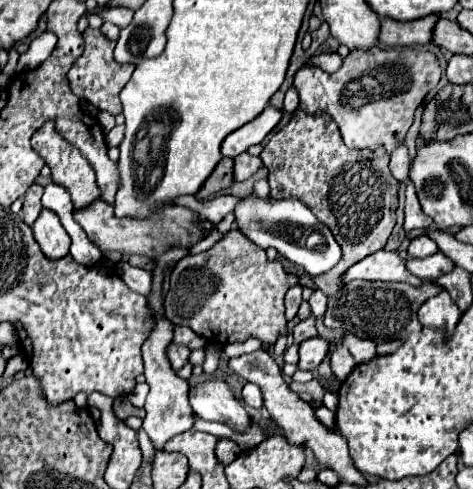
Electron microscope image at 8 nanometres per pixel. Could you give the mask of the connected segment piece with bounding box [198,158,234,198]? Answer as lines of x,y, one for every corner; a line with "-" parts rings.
222,158
216,170
210,174
210,178
204,182
204,186
198,192
198,198
210,198
218,190
232,186
232,158

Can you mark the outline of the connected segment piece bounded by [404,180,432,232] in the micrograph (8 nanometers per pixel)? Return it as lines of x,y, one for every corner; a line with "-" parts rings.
408,180
408,188
406,188
406,208
404,208
404,230
410,232
414,228
428,228
432,224
432,220
420,210
418,198
416,198
416,190
414,184

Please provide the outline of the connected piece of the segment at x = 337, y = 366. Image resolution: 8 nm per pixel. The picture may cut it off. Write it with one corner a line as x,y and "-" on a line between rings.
340,346
340,348
334,350
334,354
332,354
332,372
334,372
342,382
348,378
348,374
354,370
354,366
356,366
356,362
354,362
352,354
350,354
344,346

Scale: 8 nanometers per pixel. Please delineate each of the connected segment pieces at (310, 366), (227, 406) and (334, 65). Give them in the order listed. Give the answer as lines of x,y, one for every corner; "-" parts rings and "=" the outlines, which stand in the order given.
320,336
316,338
308,338
300,344
300,360
298,360
298,368
300,370
316,370
318,364
324,360
328,352
328,340
322,340
=
210,378
198,386
190,388
192,410
204,420
222,422
234,432
248,432
252,426
252,418
244,410
242,402
236,400
230,386
222,380
=
323,53
319,56
312,57
306,64
308,66
318,66
328,73
333,73
341,67
342,62
343,58
337,53

